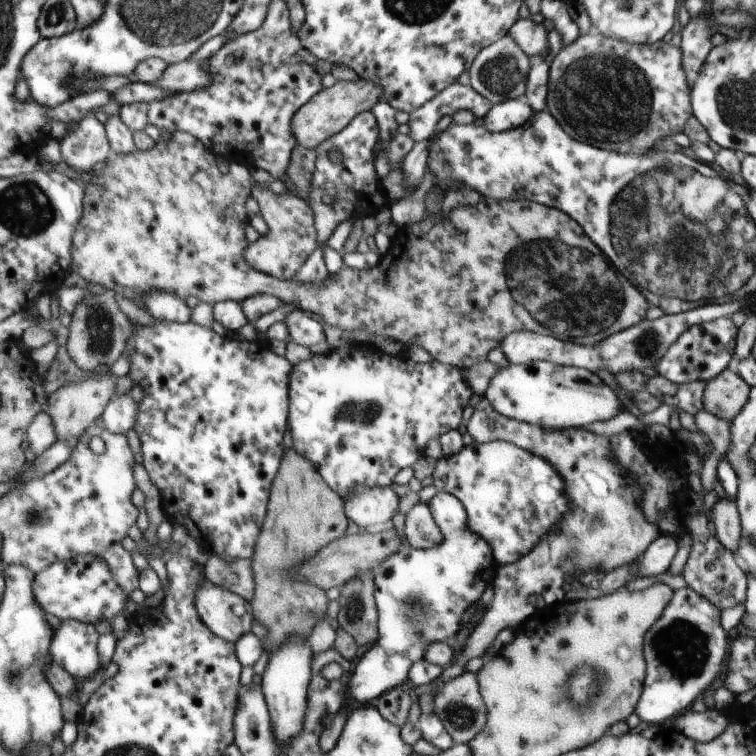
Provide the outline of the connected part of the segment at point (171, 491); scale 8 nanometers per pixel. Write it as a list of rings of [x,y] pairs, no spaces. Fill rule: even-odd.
[[[155,320],[152,325],[135,323],[133,328],[134,333],[128,340],[125,352],[130,359],[130,369],[127,375],[133,384],[138,384],[144,392],[133,429],[137,432],[141,442],[142,466],[145,467],[152,484],[161,494],[161,508],[164,514],[173,523],[178,516],[192,520],[200,533],[200,536],[193,536],[193,538],[197,538],[200,548],[209,554],[226,560],[251,559],[255,554],[257,541],[263,532],[264,522],[268,515],[268,504],[273,495],[272,486],[280,472],[286,452],[285,432],[287,432],[288,412],[290,411],[290,380],[295,370],[294,365],[284,355],[275,354],[269,347],[269,340],[231,340],[231,338],[224,338],[221,334],[217,334],[210,326],[201,326],[191,321],[177,323]]]

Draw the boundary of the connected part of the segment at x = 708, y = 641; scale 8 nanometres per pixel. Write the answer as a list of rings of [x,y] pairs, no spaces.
[[[691,587],[676,590],[663,614],[644,636],[647,674],[634,713],[649,725],[677,716],[719,676],[725,652],[727,638],[719,624],[719,610]]]

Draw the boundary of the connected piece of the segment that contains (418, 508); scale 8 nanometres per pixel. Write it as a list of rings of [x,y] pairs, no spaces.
[[[419,502],[405,515],[404,534],[411,551],[431,548],[442,540],[428,506]]]

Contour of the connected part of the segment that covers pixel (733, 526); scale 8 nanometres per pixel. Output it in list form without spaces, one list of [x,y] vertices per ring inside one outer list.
[[[717,498],[709,519],[714,524],[714,535],[718,542],[734,554],[740,540],[740,515],[734,500]]]

